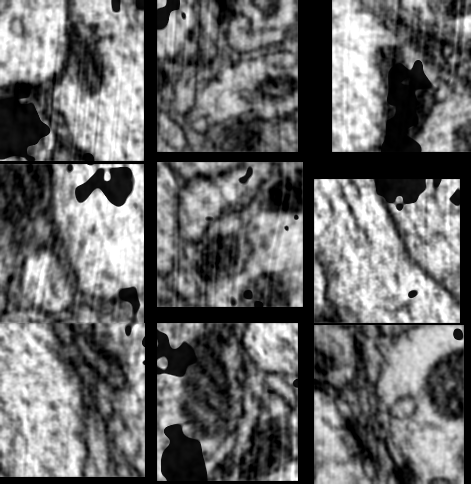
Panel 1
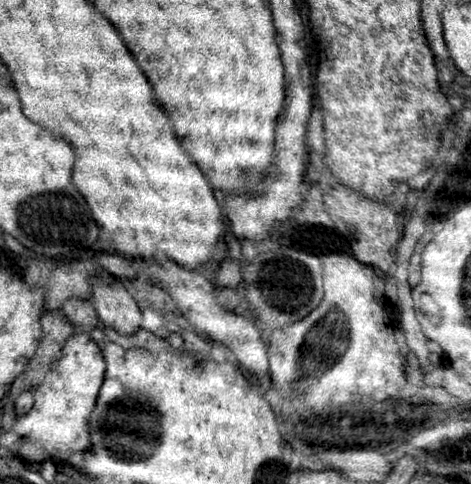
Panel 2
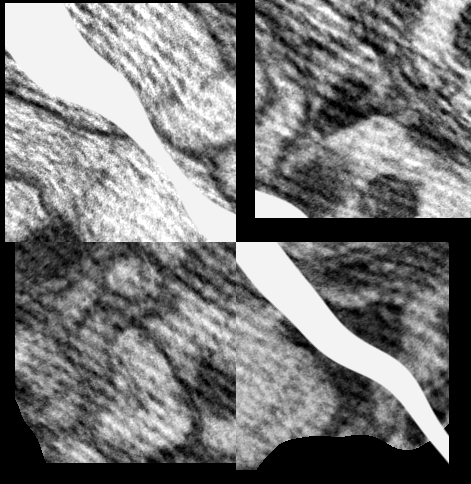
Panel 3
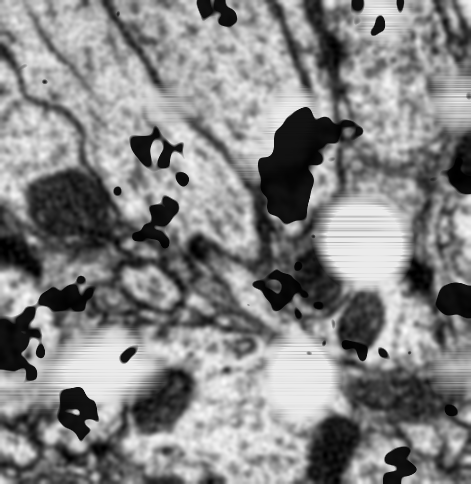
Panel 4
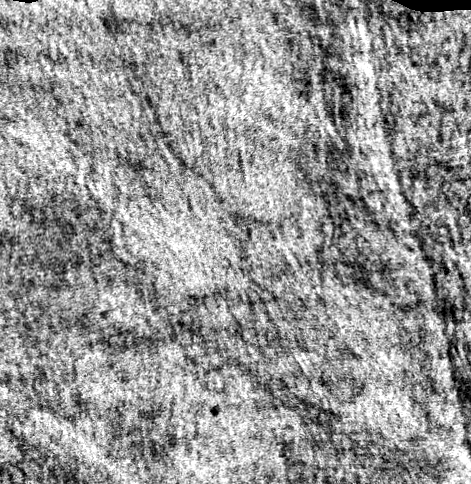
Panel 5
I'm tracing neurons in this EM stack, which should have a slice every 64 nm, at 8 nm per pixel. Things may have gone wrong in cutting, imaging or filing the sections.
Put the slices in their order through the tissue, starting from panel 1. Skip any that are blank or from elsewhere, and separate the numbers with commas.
1, 3, 5, 4, 2

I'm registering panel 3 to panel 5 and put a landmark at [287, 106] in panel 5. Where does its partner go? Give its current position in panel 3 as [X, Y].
[183, 20]

